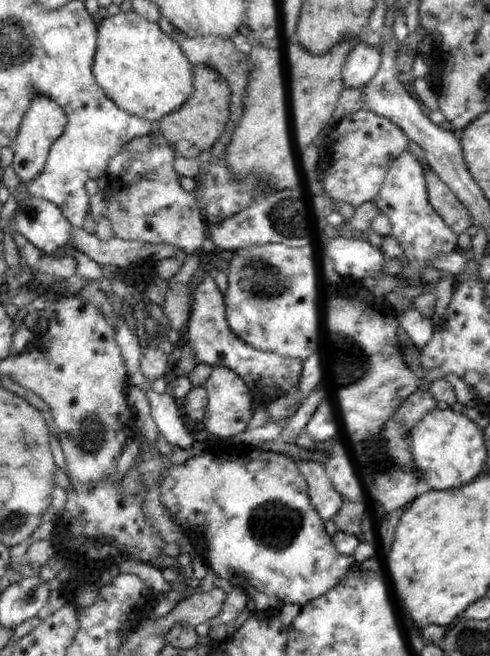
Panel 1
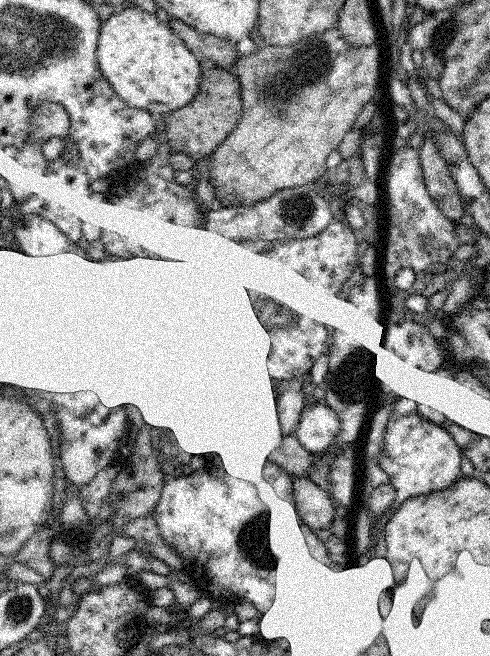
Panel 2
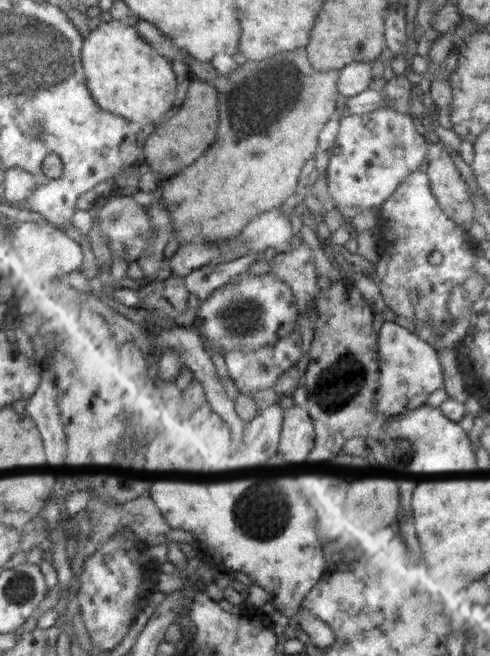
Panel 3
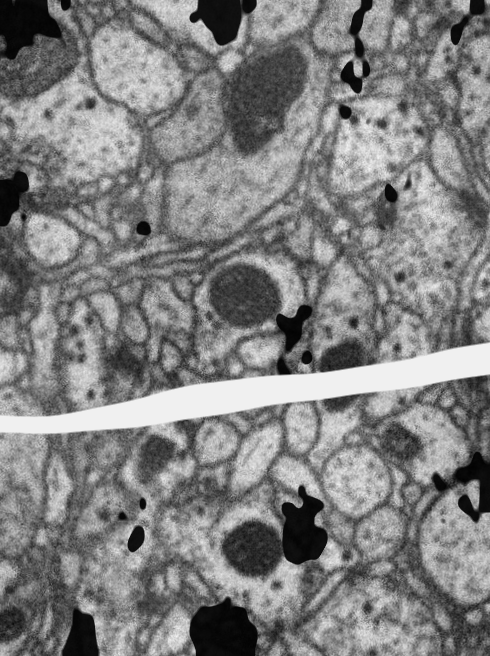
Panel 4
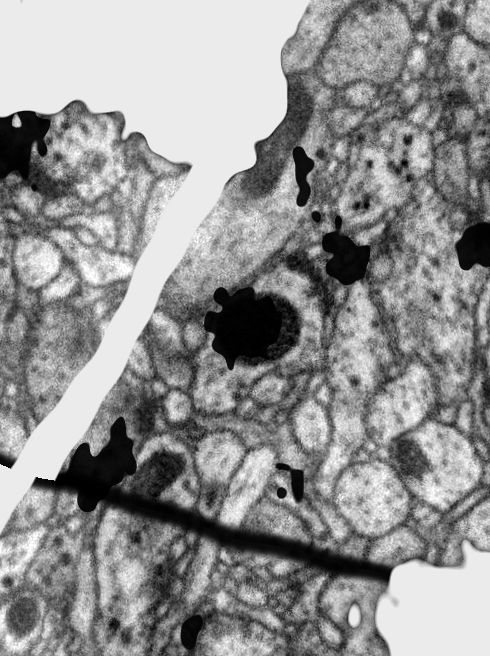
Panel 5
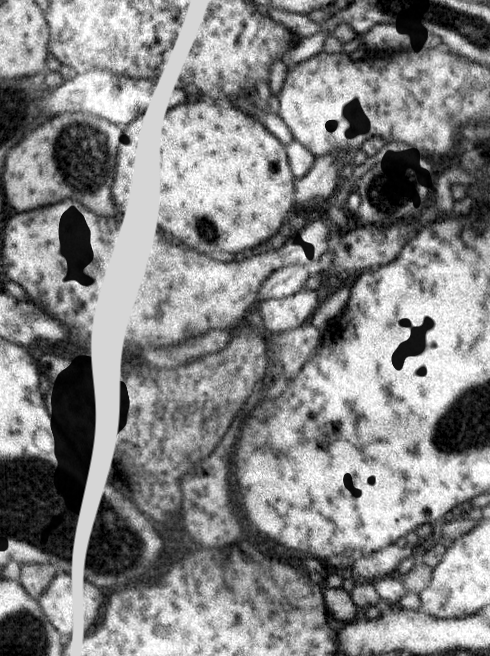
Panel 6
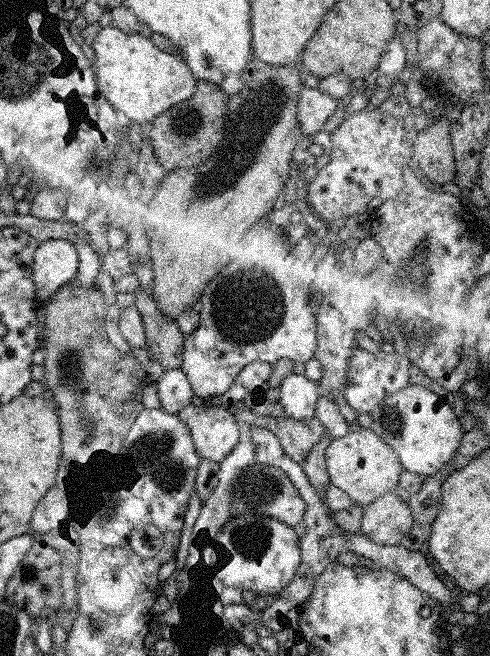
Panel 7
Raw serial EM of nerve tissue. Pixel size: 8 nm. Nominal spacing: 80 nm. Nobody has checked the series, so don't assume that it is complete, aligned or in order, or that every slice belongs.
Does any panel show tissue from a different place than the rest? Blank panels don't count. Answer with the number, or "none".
6

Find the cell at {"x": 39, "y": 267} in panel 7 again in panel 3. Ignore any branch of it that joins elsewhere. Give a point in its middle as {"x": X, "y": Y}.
{"x": 51, "y": 255}

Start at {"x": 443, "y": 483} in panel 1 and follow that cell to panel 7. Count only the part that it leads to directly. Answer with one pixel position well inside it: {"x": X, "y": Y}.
{"x": 417, "y": 424}

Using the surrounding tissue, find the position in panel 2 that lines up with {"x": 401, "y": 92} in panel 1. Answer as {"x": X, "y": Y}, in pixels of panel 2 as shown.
{"x": 400, "y": 73}

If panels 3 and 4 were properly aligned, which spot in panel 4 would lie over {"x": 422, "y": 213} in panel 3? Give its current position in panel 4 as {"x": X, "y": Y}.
{"x": 426, "y": 191}

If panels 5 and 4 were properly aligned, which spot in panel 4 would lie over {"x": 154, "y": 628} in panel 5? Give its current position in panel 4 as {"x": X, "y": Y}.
{"x": 137, "y": 655}

